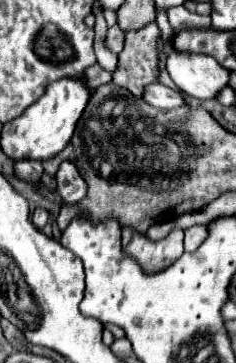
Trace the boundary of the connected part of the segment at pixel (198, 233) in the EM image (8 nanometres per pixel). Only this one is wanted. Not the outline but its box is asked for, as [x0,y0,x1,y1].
[185,225,207,253]

